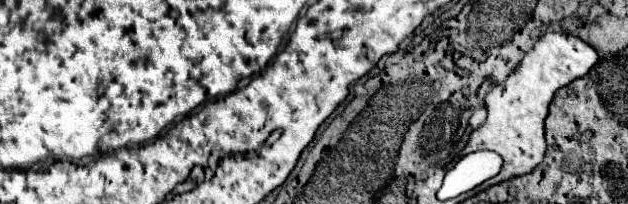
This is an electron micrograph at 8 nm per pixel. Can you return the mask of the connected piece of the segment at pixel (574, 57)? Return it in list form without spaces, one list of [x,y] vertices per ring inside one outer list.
[[[550,33],[536,43],[536,47],[520,61],[516,71],[500,85],[500,155],[504,155],[500,183],[526,175],[542,163],[546,153],[544,119],[552,95],[570,81],[584,77],[596,61],[598,53],[588,43],[566,33]]]

